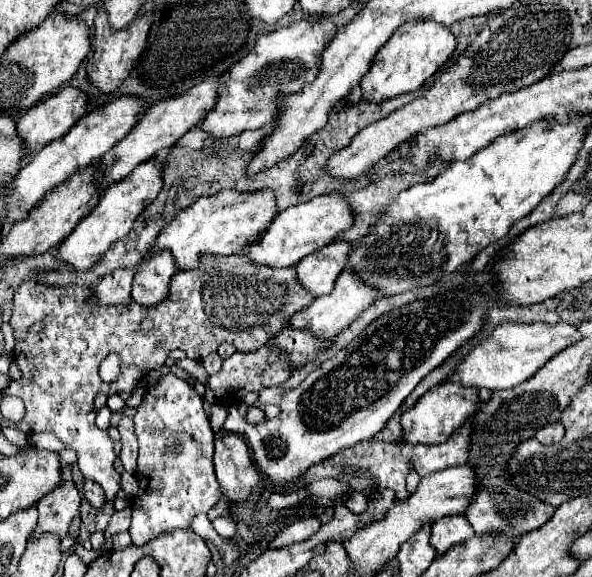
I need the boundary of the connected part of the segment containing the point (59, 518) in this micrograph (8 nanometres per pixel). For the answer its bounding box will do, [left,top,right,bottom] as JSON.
[32,464,80,538]

